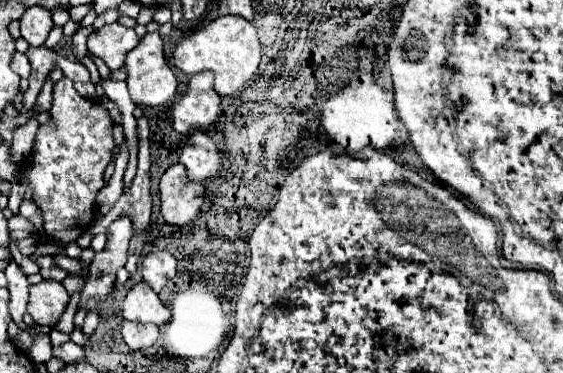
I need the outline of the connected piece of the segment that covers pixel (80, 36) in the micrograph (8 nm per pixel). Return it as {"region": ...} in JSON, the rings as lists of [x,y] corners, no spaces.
{"region":[[[80,27],[76,33],[74,33],[74,37],[72,37],[72,53],[74,53],[74,57],[78,59],[78,61],[82,61],[86,55],[88,55],[88,49],[86,49],[86,39],[88,39],[88,35],[92,33],[94,29],[92,27]]]}

